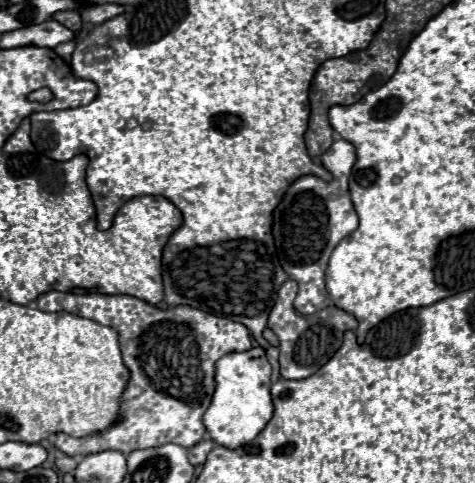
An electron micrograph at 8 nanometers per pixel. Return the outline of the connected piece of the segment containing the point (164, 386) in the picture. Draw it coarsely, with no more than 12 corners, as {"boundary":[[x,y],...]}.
{"boundary":[[45,292],[119,334],[131,376],[103,432],[55,434],[69,456],[205,436],[215,362],[249,330],[191,306]]}

